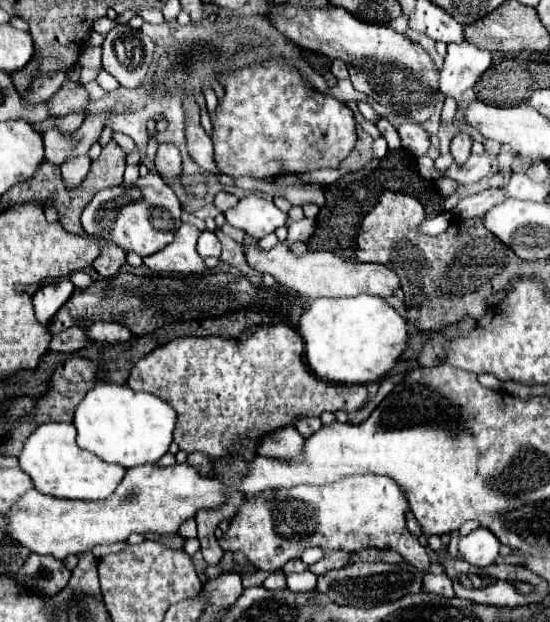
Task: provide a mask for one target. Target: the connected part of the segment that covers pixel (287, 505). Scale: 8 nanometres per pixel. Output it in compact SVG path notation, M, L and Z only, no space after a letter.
M353 475L335 485L299 485L295 489L267 491L251 503L243 503L233 517L227 533L219 539L223 551L241 551L259 571L279 571L289 559L299 559L307 547L355 553L361 549L393 549L409 565L429 573L431 561L425 549L419 549L405 525L409 511L403 489L383 475Z

